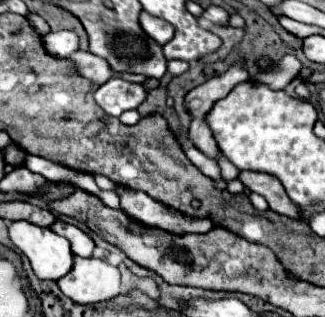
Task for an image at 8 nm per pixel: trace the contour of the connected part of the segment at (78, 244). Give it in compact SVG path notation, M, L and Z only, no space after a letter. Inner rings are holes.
M57 220L53 226L51 226L53 232L57 232L59 236L67 238L69 244L71 244L71 250L73 254L77 256L83 256L83 258L91 258L93 256L93 248L95 248L95 242L91 240L91 236L87 232L83 232L81 228L73 226L73 224L67 224L67 222L61 222Z

